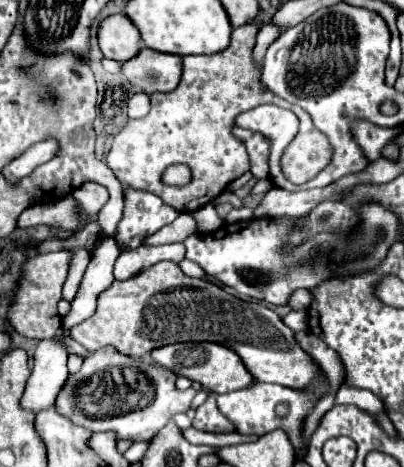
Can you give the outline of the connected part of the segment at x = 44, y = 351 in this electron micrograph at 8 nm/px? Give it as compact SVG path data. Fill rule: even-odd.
M70 333L56 335L52 339L42 339L38 343L36 353L34 353L34 369L32 369L32 375L28 379L28 385L26 385L26 391L24 391L24 397L22 397L24 409L38 413L44 407L52 407L52 403L56 401L56 395L60 393L64 381L68 379L68 371L66 371L68 351L66 351L66 343L62 341L62 337L66 337L66 335L70 335Z

